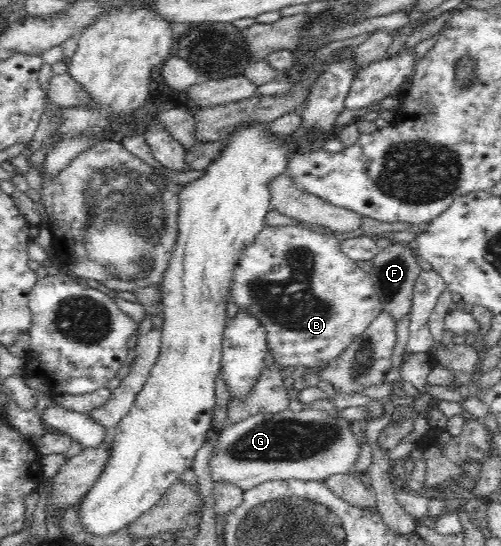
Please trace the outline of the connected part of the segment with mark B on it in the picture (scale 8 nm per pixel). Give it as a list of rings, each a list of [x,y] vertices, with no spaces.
[[[267,225],[255,236],[253,244],[240,252],[228,300],[261,323],[267,331],[267,351],[281,369],[305,366],[312,374],[318,374],[325,361],[334,359],[353,344],[384,311],[369,274],[345,255],[341,244],[342,238],[332,232],[319,234],[301,225]]]

